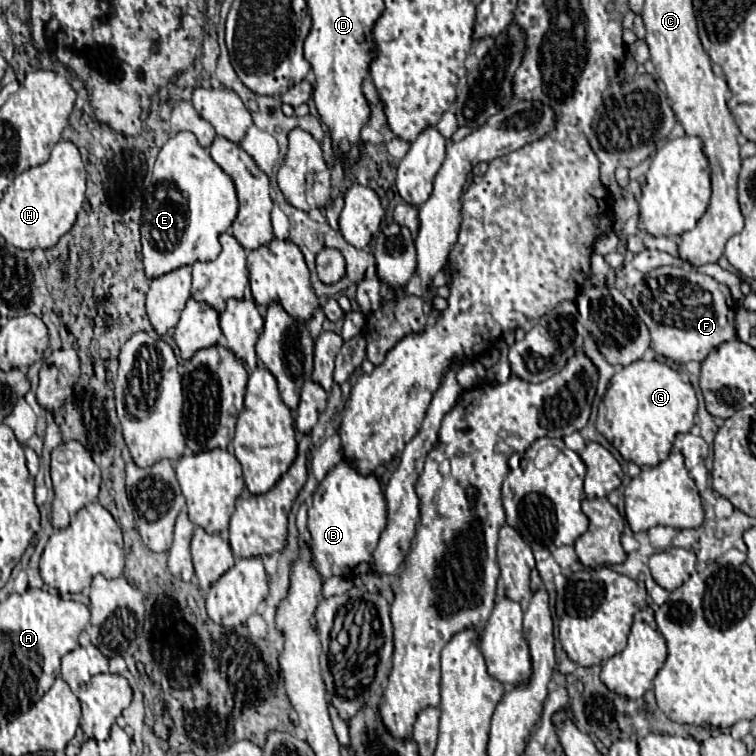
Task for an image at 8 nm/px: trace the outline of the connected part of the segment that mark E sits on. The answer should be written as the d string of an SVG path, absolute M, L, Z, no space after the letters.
M191 133L173 135L159 151L153 167L153 189L145 193L141 217L143 269L149 281L163 277L195 261L213 261L219 251L219 235L237 217L235 185L211 159Z

